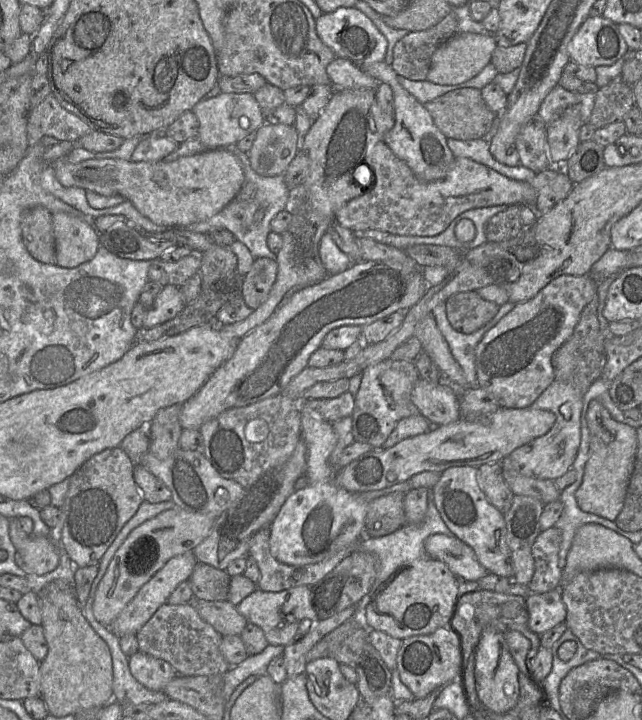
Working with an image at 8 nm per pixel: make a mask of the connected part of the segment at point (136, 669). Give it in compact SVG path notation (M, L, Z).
M140 651L129 657L132 676L152 691L162 691L178 674L167 661L149 656Z

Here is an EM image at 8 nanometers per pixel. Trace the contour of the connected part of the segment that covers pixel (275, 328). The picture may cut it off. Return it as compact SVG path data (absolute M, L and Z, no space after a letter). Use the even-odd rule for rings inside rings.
M358 261L341 273L329 275L319 283L300 289L284 306L278 305L264 323L245 335L233 356L217 368L201 388L182 404L179 415L182 429L199 430L204 423L227 409L248 406L279 395L289 382L307 367L310 356L322 346L324 337L331 330L341 326L368 325L393 312L406 311L423 297L427 288L428 284L420 267Z

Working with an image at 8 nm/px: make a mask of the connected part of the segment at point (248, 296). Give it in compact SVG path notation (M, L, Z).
M256 258L249 272L244 276L242 297L253 311L267 299L278 273L276 260Z

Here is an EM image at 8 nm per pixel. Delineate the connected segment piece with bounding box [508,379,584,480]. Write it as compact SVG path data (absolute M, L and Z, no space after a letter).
M554 380L531 407L548 410L555 414L552 428L544 435L516 448L508 457L513 468L520 474L538 479L555 480L572 468L581 442L581 411L584 393L569 383Z

